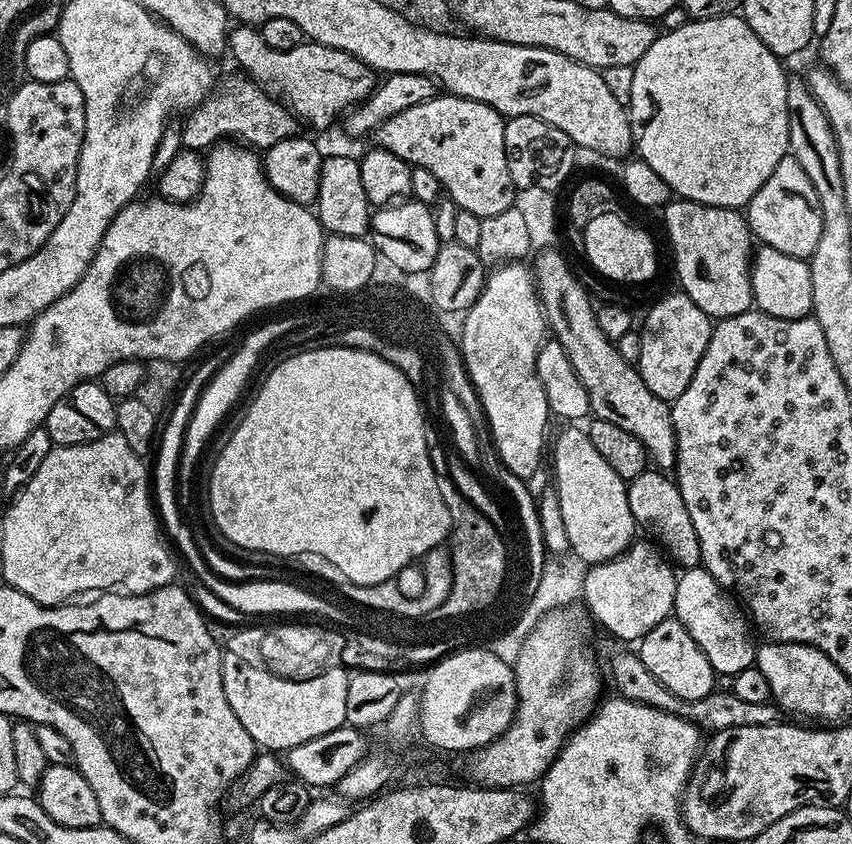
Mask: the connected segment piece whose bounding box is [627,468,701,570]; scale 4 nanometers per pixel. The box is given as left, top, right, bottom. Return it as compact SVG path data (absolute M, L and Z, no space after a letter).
M648 468L627 485L627 501L637 527L643 531L644 529L651 531L657 545L677 567L684 570L699 567L701 546L698 543L698 534L695 533L694 524L690 514L687 513L686 504L675 481L659 469Z

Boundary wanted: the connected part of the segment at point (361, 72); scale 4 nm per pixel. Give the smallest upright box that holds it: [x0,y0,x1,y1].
[226,23,378,128]

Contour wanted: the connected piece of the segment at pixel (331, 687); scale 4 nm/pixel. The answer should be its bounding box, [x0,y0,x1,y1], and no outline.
[221,654,349,754]

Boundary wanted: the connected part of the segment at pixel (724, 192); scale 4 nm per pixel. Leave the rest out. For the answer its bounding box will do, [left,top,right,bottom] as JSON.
[628,14,790,209]

